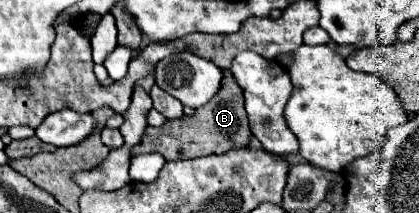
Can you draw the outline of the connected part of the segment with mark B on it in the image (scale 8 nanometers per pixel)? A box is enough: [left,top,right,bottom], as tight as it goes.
[131,72,253,162]

